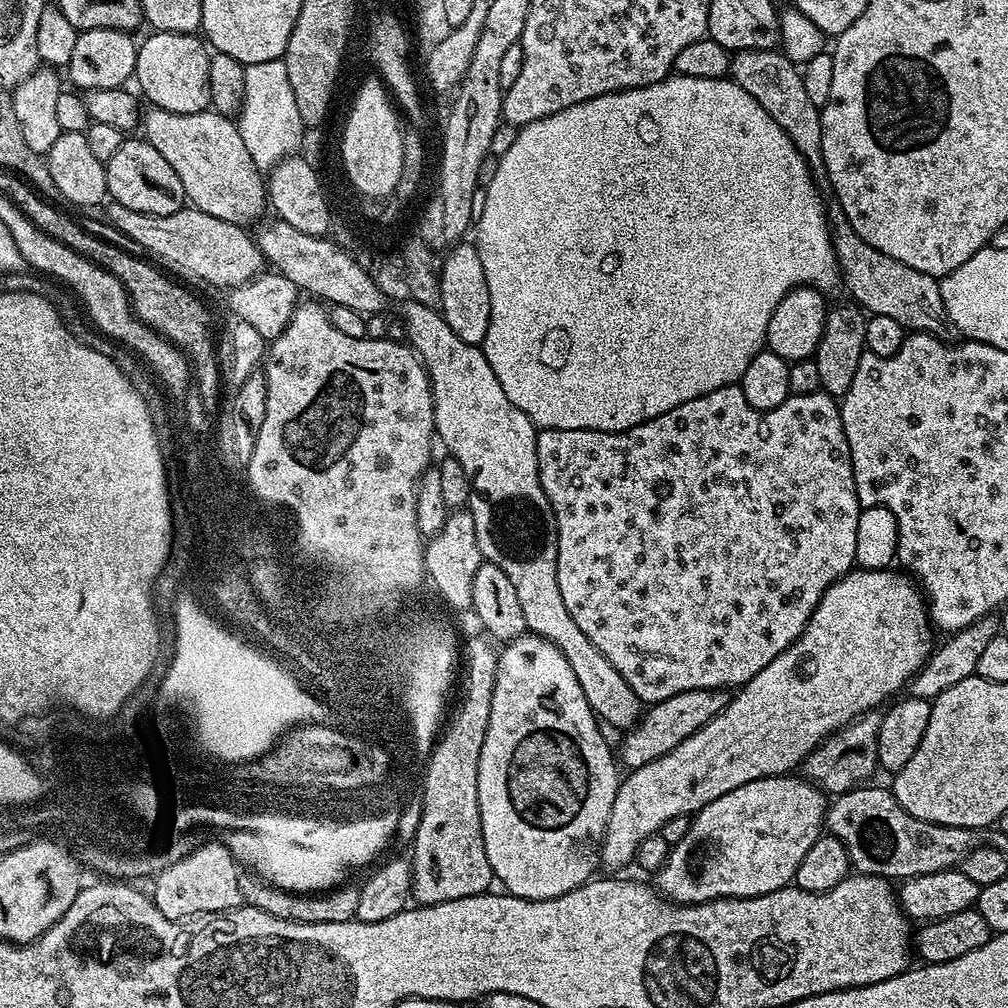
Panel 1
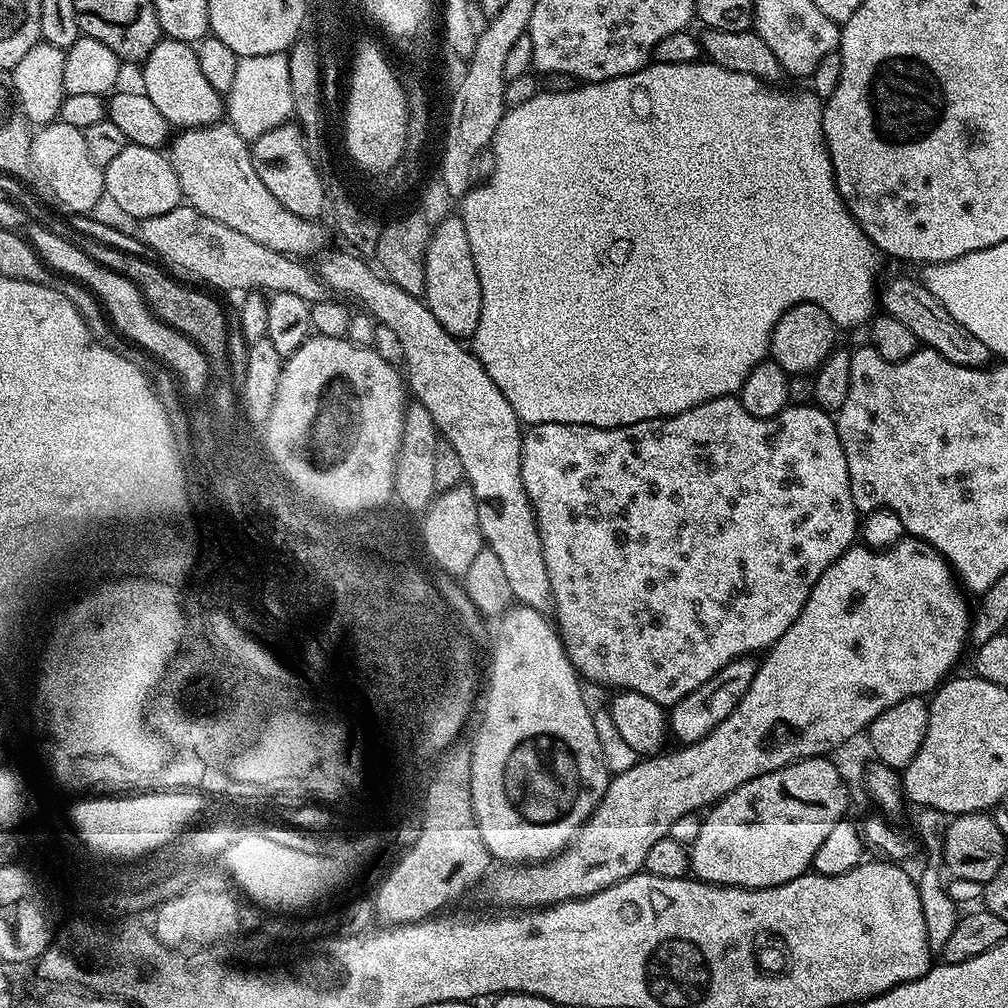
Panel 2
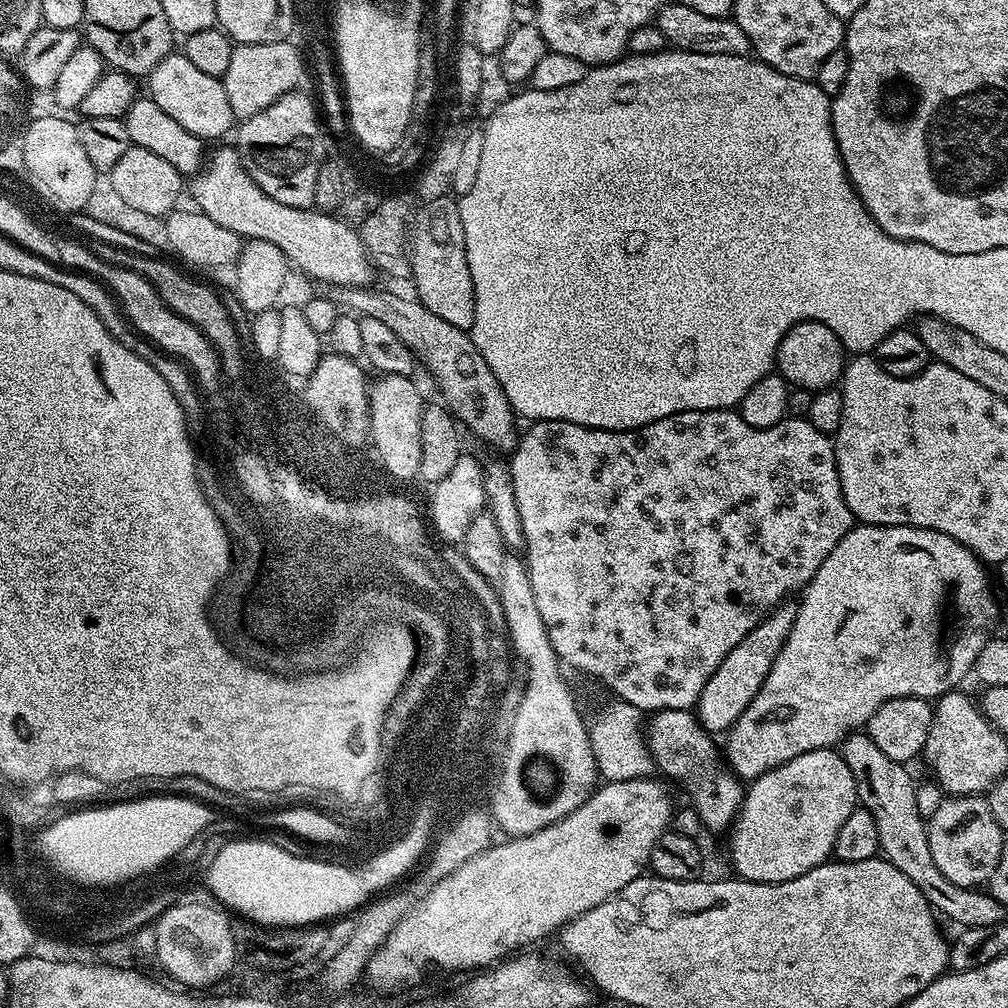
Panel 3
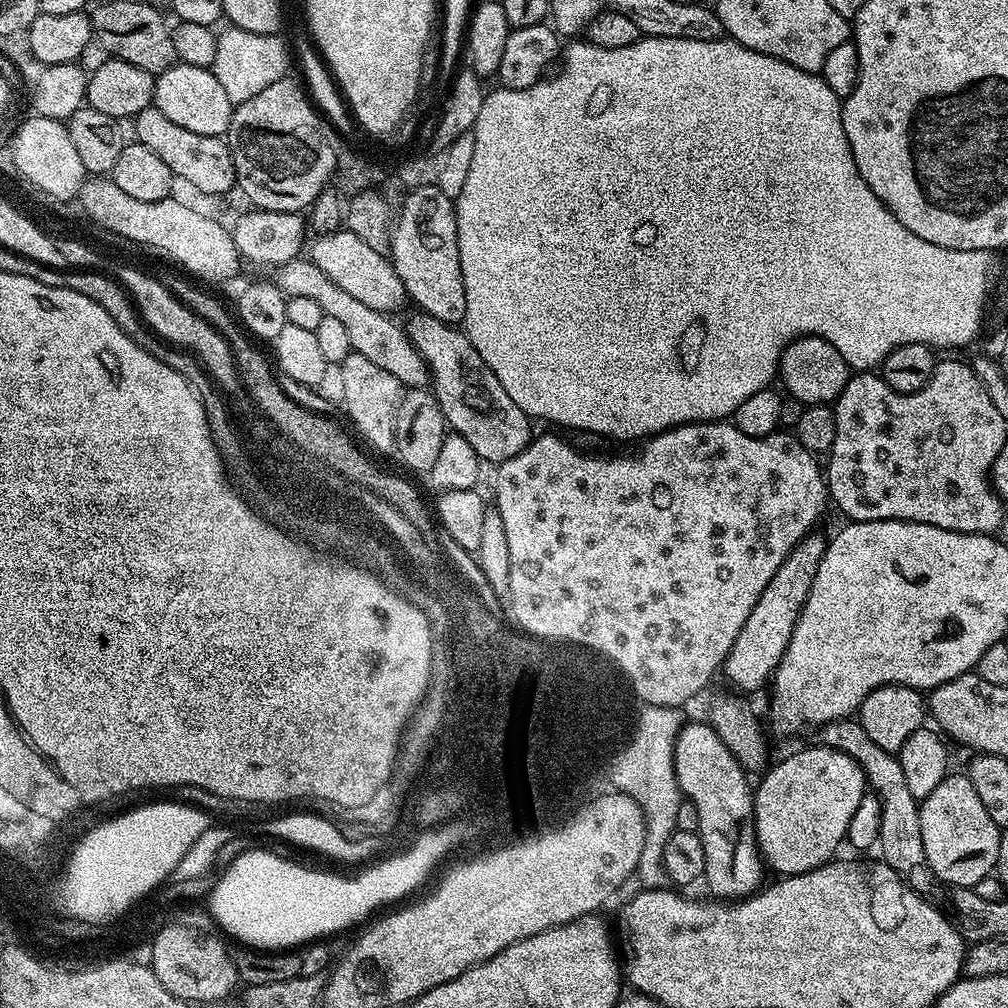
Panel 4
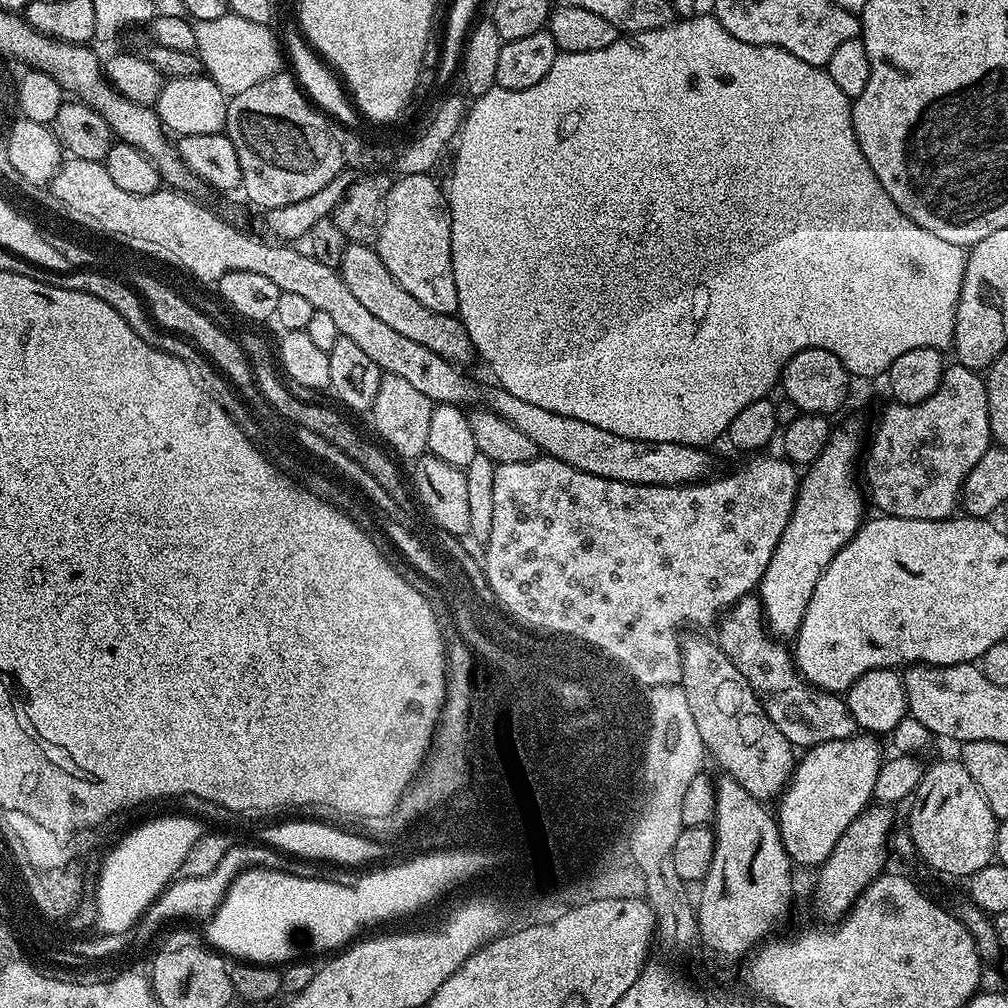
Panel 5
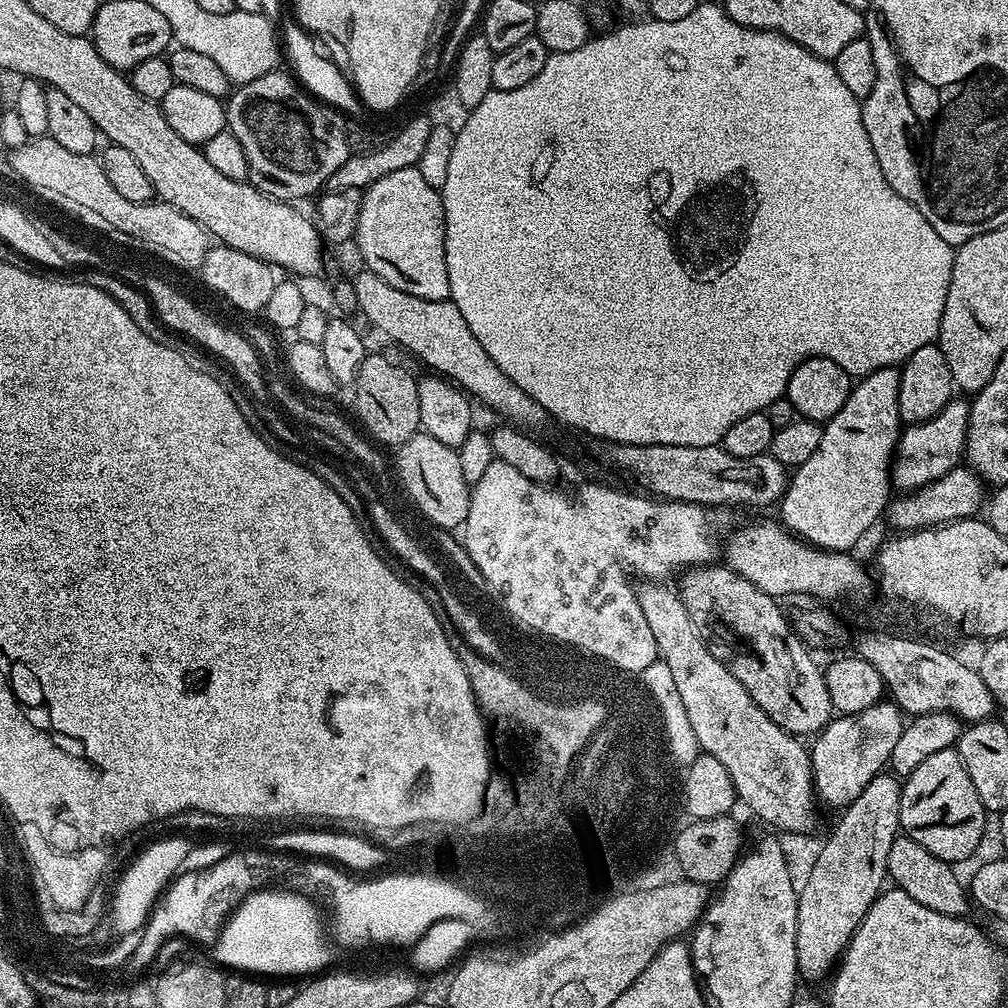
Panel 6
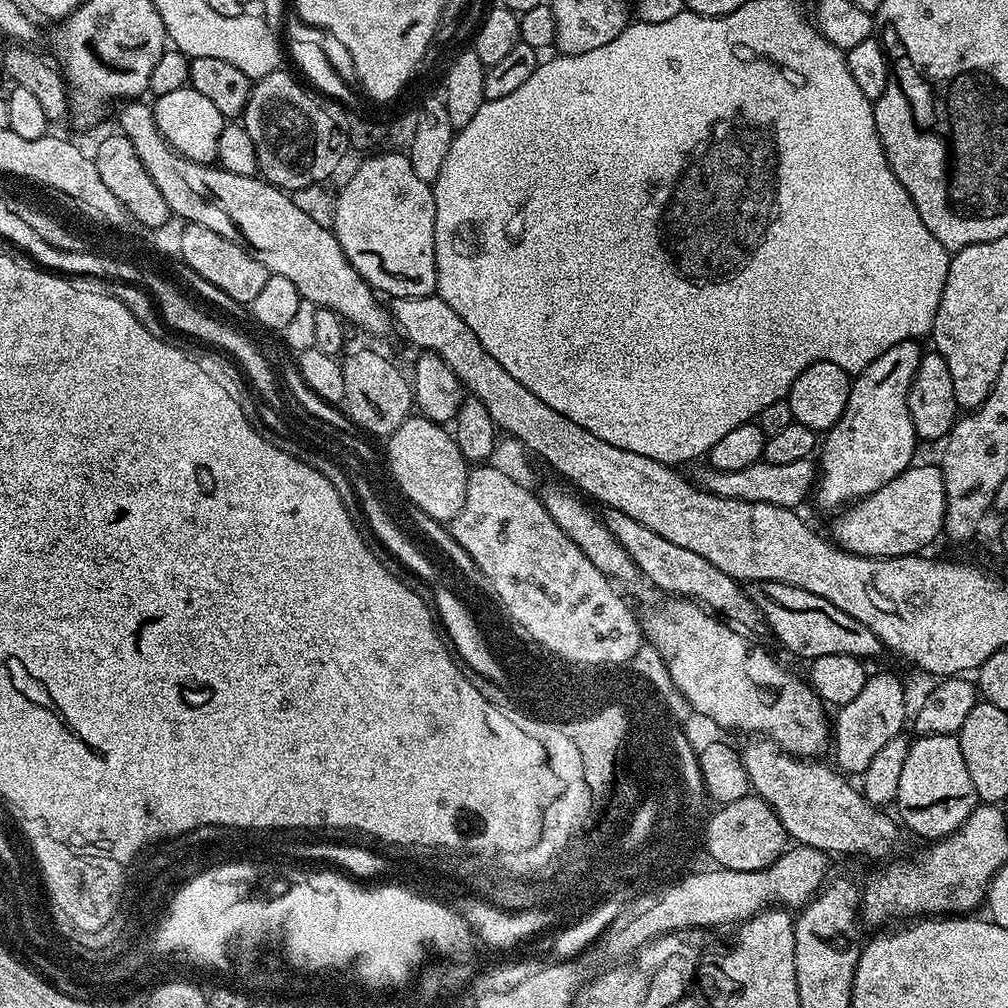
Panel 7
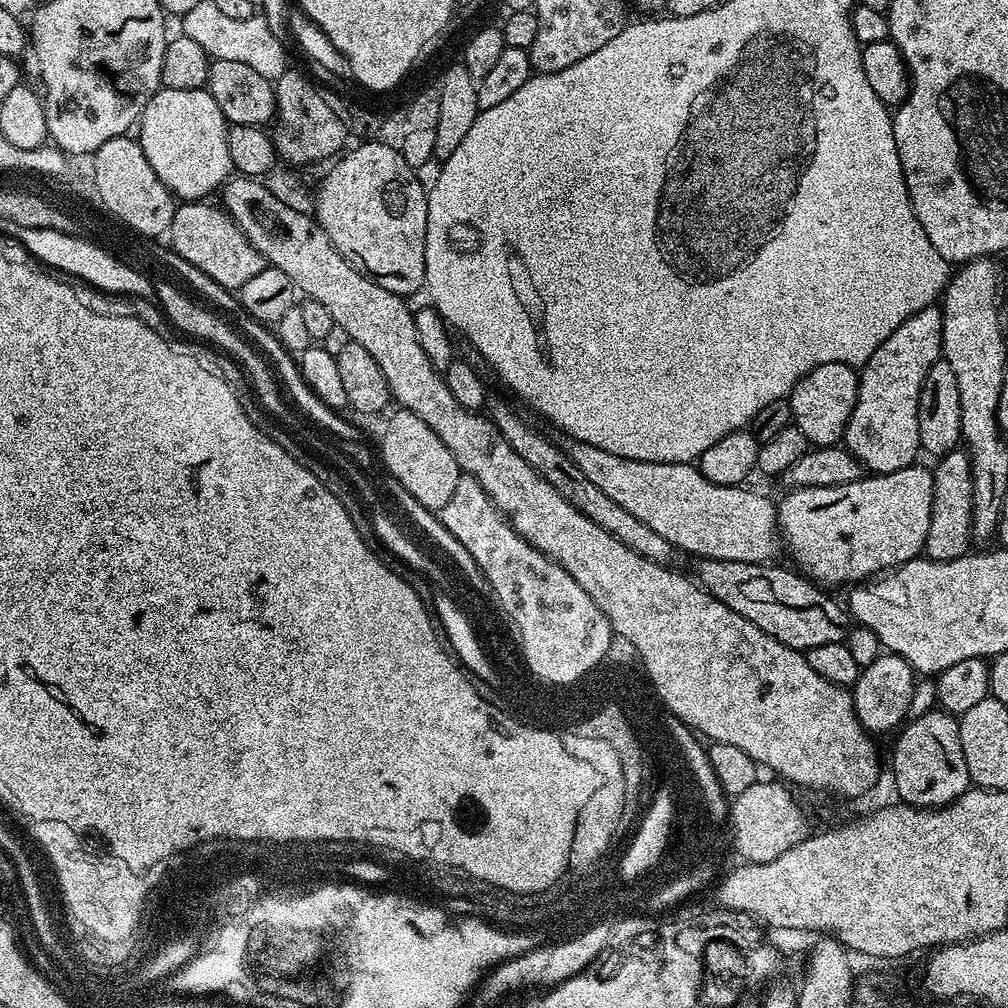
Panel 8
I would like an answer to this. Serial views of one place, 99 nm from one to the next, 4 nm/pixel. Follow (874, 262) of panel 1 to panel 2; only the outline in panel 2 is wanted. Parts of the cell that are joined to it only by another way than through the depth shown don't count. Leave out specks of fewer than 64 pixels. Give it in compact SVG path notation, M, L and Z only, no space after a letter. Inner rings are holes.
M908 276L894 277L885 288L883 285L878 304L887 315L904 323L923 347L932 348L958 366L982 368L993 359L992 351L982 346L982 342L971 336L961 324L954 322L946 306L942 306L942 302L938 302L938 298L934 298L934 294L930 294L930 290L926 290L926 286L919 279L911 280Z

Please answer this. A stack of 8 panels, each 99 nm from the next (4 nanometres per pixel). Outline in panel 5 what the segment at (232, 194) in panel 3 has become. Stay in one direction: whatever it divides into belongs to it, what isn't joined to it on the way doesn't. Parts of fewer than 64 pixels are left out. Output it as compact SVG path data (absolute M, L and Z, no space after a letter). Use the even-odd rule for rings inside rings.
M349 243L344 249L338 271L346 286L350 286L350 294L354 294L354 298L358 298L358 302L362 302L362 306L366 306L370 314L386 322L386 326L391 326L396 333L421 346L430 346L434 354L446 358L454 365L464 366L468 359L473 359L474 349L459 315L438 314L422 306L418 298L406 294L406 290L402 290L402 286L398 286L398 282L390 274L390 270L386 270L375 247Z

